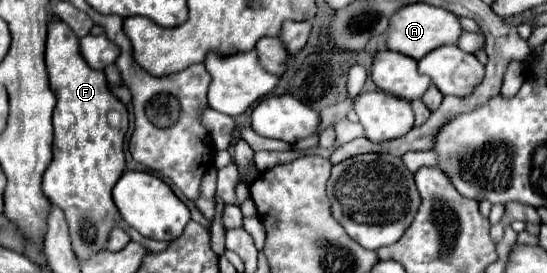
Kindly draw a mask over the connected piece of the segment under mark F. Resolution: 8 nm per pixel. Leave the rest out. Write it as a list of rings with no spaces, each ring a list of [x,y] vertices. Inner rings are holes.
[[[50,17],[48,23],[46,67],[58,103],[52,115],[52,161],[44,171],[42,189],[46,197],[64,211],[76,257],[90,257],[90,253],[104,249],[114,227],[116,207],[112,201],[112,187],[126,167],[122,143],[128,131],[128,111],[124,103],[110,93],[104,71],[86,65],[80,53],[80,41],[72,29],[54,17]],[[110,113],[114,113],[112,121]]]

